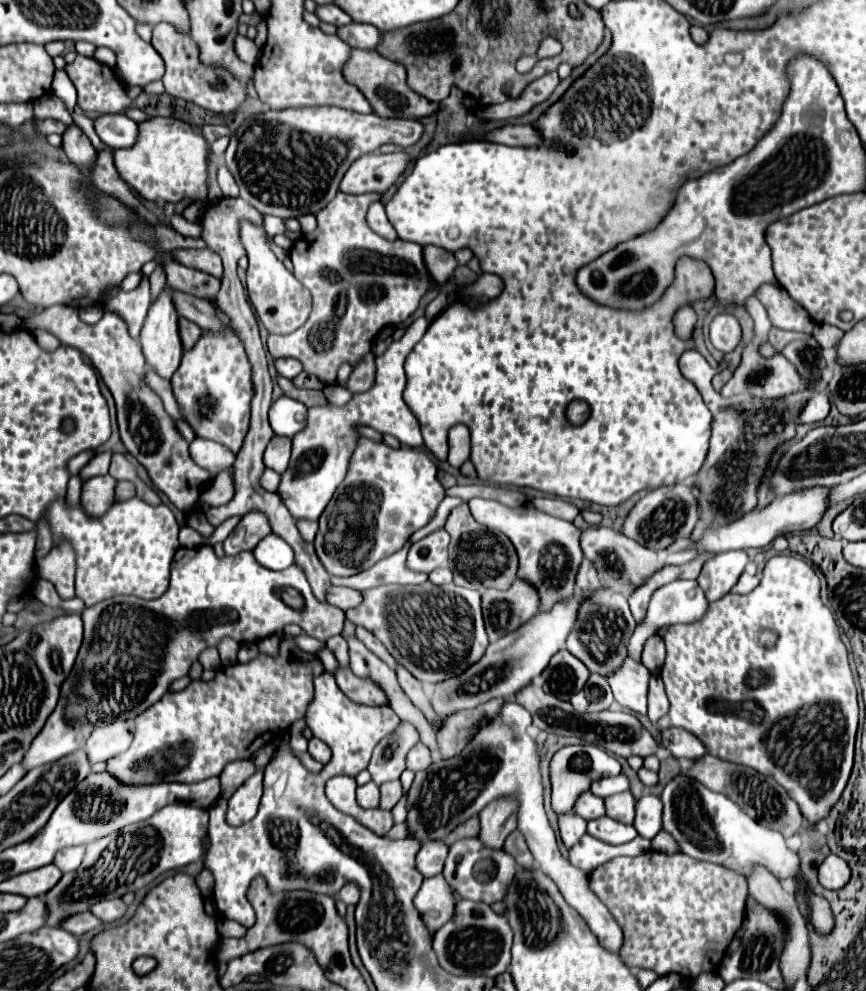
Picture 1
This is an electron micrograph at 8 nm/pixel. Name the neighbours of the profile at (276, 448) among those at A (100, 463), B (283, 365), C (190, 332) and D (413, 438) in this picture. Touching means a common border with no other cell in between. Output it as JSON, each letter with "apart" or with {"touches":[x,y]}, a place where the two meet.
{"A":"apart","B":"apart","C":"apart","D":{"touches":[289,458]}}

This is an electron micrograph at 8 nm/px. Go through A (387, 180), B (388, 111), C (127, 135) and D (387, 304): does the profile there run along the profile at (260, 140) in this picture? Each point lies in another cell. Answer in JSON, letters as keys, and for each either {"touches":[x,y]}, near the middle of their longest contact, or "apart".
{"A":{"touches":[348,167]},"B":{"touches":[395,117]},"C":"apart","D":{"touches":[328,203]}}

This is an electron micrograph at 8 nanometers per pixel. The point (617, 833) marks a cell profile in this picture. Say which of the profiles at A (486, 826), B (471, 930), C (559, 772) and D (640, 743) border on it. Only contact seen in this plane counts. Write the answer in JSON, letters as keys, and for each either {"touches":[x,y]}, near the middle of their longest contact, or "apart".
{"A":"apart","B":"apart","C":"apart","D":"apart"}

